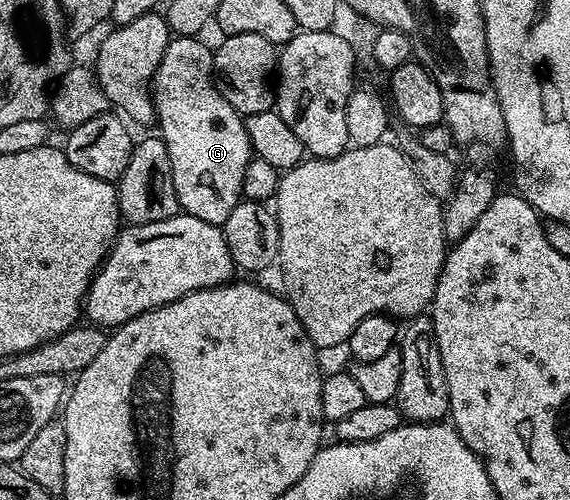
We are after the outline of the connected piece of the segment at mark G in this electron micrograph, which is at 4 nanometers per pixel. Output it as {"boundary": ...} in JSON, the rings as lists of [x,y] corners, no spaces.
{"boundary":[[[174,36],[153,74],[151,92],[155,121],[161,124],[159,136],[171,159],[175,195],[182,210],[195,219],[221,227],[237,202],[242,200],[243,171],[249,166],[251,150],[242,114],[224,92],[221,94],[213,86],[210,70],[205,70],[193,58],[193,53],[200,49],[197,39]]]}

